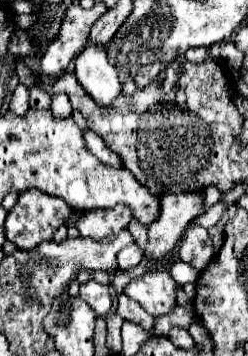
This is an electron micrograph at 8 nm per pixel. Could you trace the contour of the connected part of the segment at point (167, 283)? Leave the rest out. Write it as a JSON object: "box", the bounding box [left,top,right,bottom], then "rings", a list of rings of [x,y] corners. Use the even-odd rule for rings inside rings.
{"box":[124,269,176,317],"rings":[[[166,269],[160,271],[148,271],[140,277],[134,277],[124,293],[138,301],[148,313],[152,313],[154,317],[166,315],[174,309],[176,305],[176,281],[172,279],[172,275]]]}

